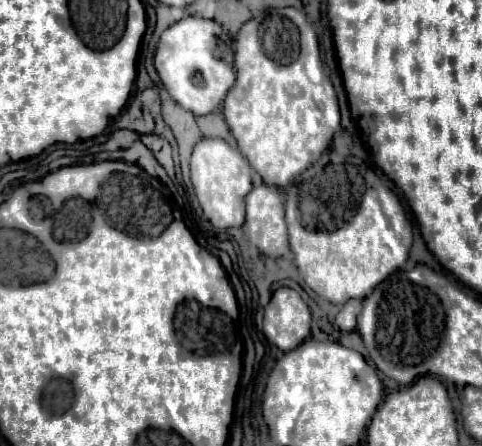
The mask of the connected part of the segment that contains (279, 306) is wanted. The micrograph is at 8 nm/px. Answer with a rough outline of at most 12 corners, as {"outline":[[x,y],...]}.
{"outline":[[294,289],[274,291],[264,335],[282,351],[310,337],[310,309]]}

